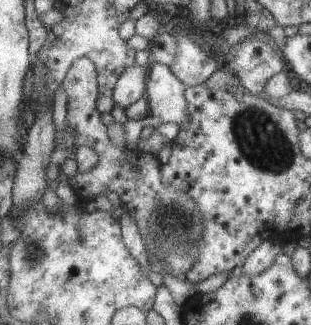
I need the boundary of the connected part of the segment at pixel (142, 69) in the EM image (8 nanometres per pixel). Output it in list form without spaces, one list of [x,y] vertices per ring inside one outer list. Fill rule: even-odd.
[[[148,61],[142,66],[137,64],[129,67],[121,75],[113,93],[113,100],[123,110],[126,111],[127,107],[131,107],[139,99],[148,96],[147,83],[153,67],[153,62]]]

